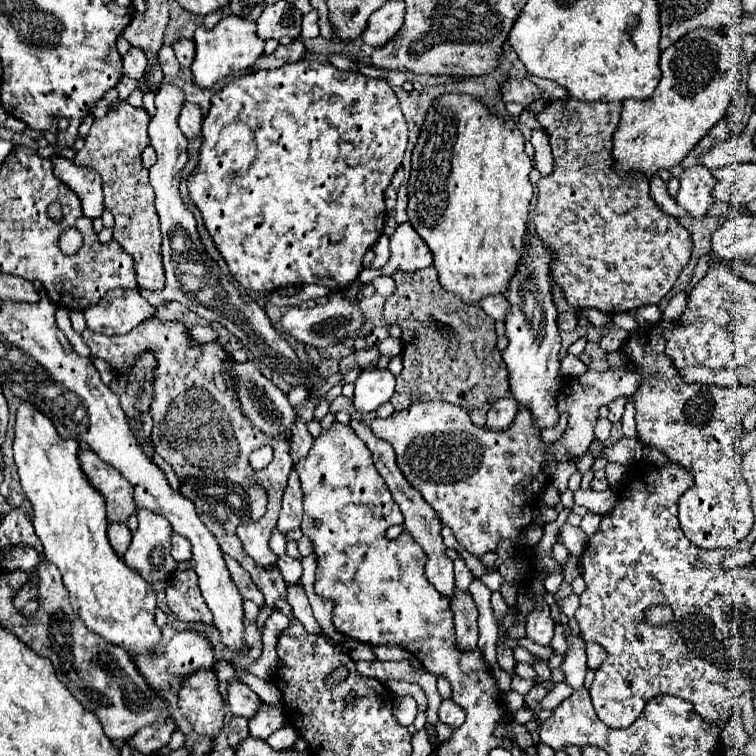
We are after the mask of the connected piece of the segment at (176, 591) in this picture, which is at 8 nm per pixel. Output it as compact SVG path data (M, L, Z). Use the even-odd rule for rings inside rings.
M175 570L165 588L165 598L169 610L175 614L181 622L205 622L213 624L211 610L203 602L203 596L199 594L195 570Z

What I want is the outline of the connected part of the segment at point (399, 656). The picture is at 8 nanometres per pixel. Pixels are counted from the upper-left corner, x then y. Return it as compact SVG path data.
M397 645L375 646L375 656L379 660L409 660L409 652Z

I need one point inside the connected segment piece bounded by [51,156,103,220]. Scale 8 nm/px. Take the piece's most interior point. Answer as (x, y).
(87, 185)

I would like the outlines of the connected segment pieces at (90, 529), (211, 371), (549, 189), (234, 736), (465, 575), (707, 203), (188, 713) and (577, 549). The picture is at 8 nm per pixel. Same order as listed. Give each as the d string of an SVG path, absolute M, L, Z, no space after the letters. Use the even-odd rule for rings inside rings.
M21 402L17 408L15 420L15 464L21 478L21 488L27 500L33 506L33 528L39 536L45 558L59 568L63 574L63 582L71 596L71 606L85 622L89 630L107 638L117 646L123 646L127 652L155 652L157 642L161 640L161 630L155 626L155 610L157 610L157 594L149 582L143 582L143 576L137 570L131 570L111 548L107 540L107 518L105 518L105 498L93 488L87 480L85 472L79 466L79 442L77 440L63 440L53 422L39 412L29 402Z
M157 318L141 322L135 330L123 336L95 334L89 328L85 328L81 336L91 348L91 354L107 360L121 376L129 374L129 368L135 366L143 352L153 352L157 366L153 370L151 416L155 424L151 436L157 454L175 470L179 480L185 480L187 474L221 474L223 478L239 484L261 484L269 494L267 512L255 524L239 526L237 536L243 542L245 552L259 566L275 566L277 556L269 550L269 536L277 524L283 490L293 466L289 456L291 434L281 434L281 438L269 436L255 428L243 414L233 384L235 378L231 378L231 370L227 366L231 354L217 342L193 342L187 326L181 322L161 322ZM265 444L273 448L273 462L257 472L249 466L249 454Z
M555 100L541 114L541 128L547 132L553 148L553 172L537 184L535 228L545 244L553 248L553 278L561 286L567 302L577 310L597 308L605 314L631 312L659 300L673 288L681 268L691 256L691 234L665 214L649 196L649 180L639 172L625 176L613 170L613 134L619 126L621 102L579 102Z
M233 716L231 722L229 722L229 744L235 748L243 738L247 738L247 720L245 718L239 718L239 716Z
M457 558L457 562L455 562L455 584L457 584L457 588L467 590L467 586L469 586L471 580L473 580L473 574L465 566L463 558Z
M691 166L679 176L679 192L675 196L677 204L683 206L691 216L705 218L707 210L715 200L711 200L711 190L715 178L705 166Z
M203 670L189 680L183 680L183 688L179 690L179 710L199 734L219 734L225 704L217 688L217 676L211 670Z
M563 524L559 530L559 542L571 554L583 554L583 550L587 546L587 534L581 528L575 528L571 524Z

